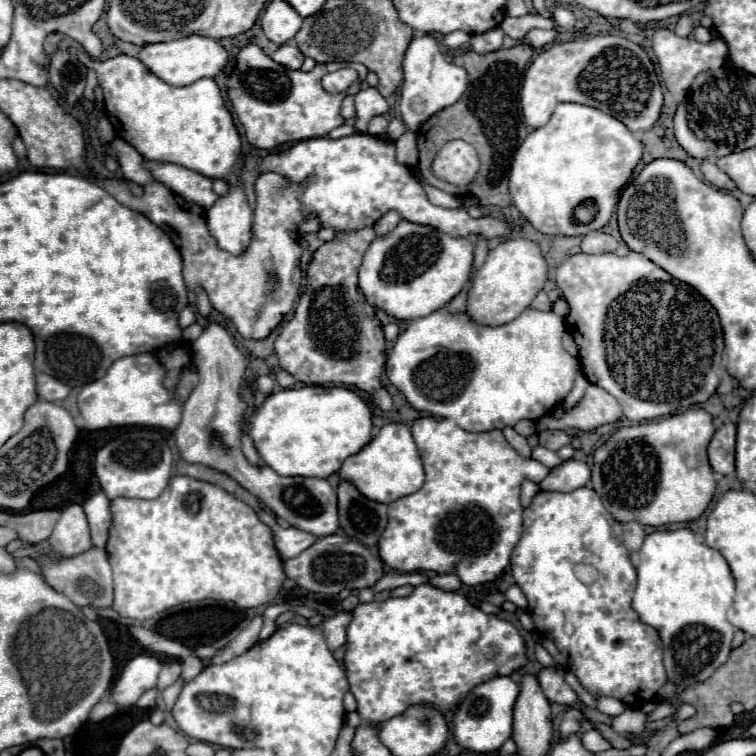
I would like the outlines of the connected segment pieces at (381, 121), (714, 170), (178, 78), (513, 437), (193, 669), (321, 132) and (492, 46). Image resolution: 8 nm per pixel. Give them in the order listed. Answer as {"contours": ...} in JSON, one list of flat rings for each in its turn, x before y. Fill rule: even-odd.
{"contours":[[[378,115,378,117,374,117,374,119,370,121,368,133,370,133,370,135,374,135,374,137,380,137,380,135,384,135,384,133,386,133,386,127,388,127,388,119,386,119,386,117,382,117,382,115]],[[702,161,700,171,702,171,702,175,704,175,712,185,716,185,718,189,722,189,722,191,734,191,734,189,736,189,734,181,732,181,724,171,720,171,714,163]],[[188,35,184,39,176,39,176,41,168,41,168,43,144,45,138,59,162,81,182,87,182,85,190,85,202,77,216,77,228,65,230,55,218,39,202,37,202,35]],[[504,427,502,433,504,433,506,441,508,441,508,443,510,443,522,457,530,457,530,451,532,451,532,449,530,449,530,445,526,443,526,439,524,439,522,435,518,435,512,427]],[[190,655,190,657,186,657,184,661,182,661,182,677,186,679,186,681,190,681,194,675,198,675,200,671,204,669,204,663,198,659,198,657,194,657,194,655]],[[248,45,238,53,232,75,228,77,228,97,240,123,246,129,246,139,260,149,274,149,276,145,288,141,304,141,314,137,326,137,334,127,342,125,340,103,346,95,354,95,362,89,368,69,362,63,352,63,348,67,358,71,358,81,344,93,328,93,322,87,322,77,330,71,344,67,344,63,316,65,312,71,292,71,274,63,258,45]],[[496,27,486,33,472,35,470,45,472,45,472,51,476,51,476,53,492,53,502,47,502,39,504,39,504,33,500,27]]]}

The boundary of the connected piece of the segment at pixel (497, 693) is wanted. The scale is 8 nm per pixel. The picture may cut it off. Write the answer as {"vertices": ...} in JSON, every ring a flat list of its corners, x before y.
{"vertices":[[494,677,474,687,454,715,454,739,476,753,494,753,512,735,512,709,520,687,510,677]]}

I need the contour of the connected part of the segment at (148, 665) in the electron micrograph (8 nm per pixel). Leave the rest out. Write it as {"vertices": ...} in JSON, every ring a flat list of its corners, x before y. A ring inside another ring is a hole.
{"vertices":[[154,655,134,657,124,667,120,679,116,681,110,693,110,699,118,705,134,705,144,691,156,689,160,669,162,669,162,663]]}

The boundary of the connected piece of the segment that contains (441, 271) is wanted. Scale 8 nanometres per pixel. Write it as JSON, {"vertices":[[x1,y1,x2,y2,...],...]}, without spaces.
{"vertices":[[402,219,390,233,376,237,360,267,360,289,366,301,388,315,410,321,444,307,468,283,474,245,466,237,452,237,430,225]]}

